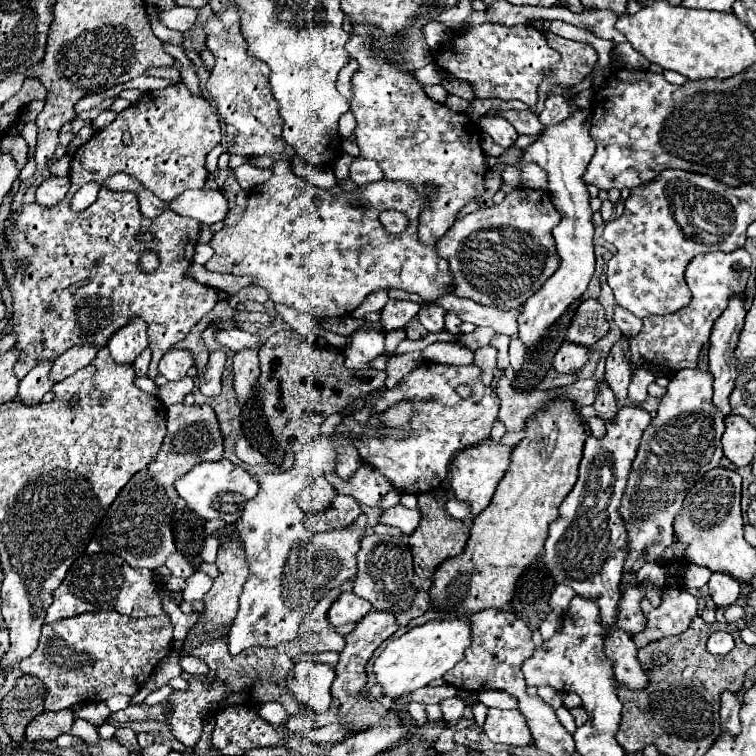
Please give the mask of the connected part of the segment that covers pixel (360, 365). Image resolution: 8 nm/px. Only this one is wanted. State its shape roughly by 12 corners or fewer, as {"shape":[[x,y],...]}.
{"shape":[[359,330],[345,350],[345,366],[369,370],[385,352],[385,334]]}

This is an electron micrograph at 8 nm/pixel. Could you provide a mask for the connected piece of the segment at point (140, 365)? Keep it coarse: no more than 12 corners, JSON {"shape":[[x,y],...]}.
{"shape":[[151,350],[139,354],[133,362],[135,374],[139,378],[147,376]]}

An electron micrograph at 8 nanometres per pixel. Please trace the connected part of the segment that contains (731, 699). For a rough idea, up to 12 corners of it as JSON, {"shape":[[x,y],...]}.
{"shape":[[735,692],[721,696],[721,730],[739,734],[741,702]]}

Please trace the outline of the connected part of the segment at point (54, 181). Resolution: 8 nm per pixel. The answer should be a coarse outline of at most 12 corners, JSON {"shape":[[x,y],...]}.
{"shape":[[51,176],[37,188],[37,204],[55,206],[69,178]]}

